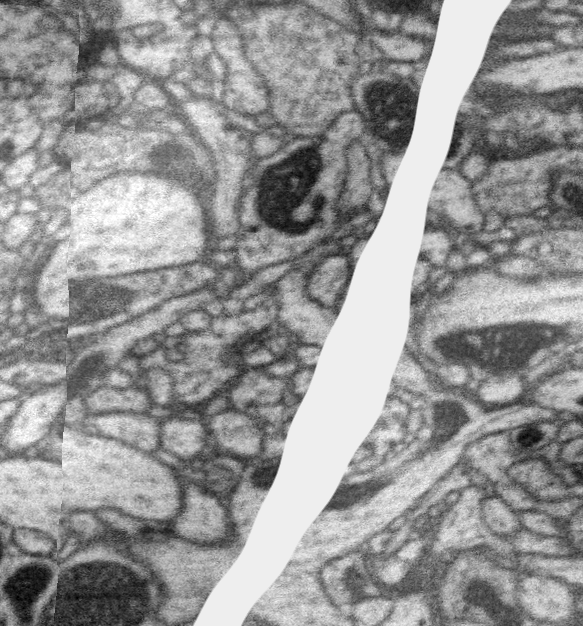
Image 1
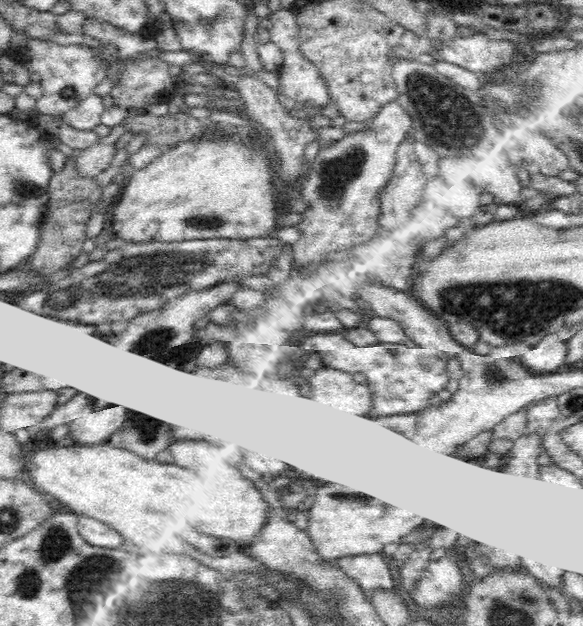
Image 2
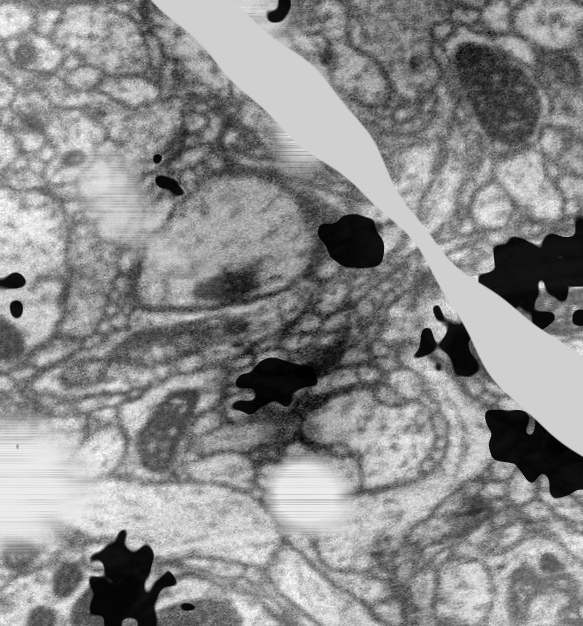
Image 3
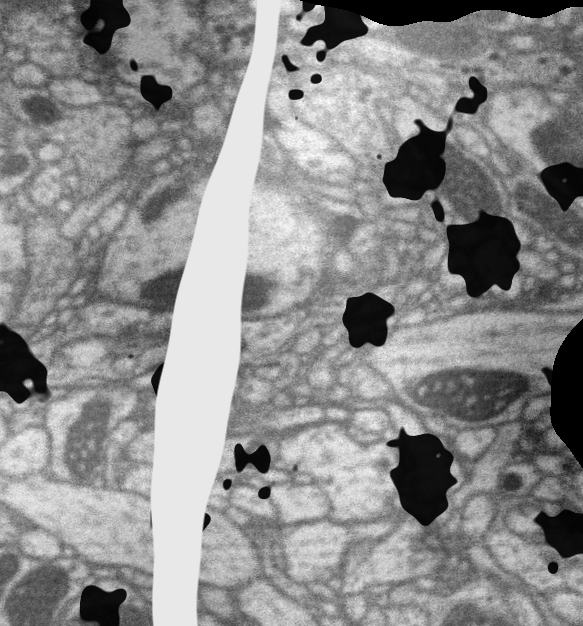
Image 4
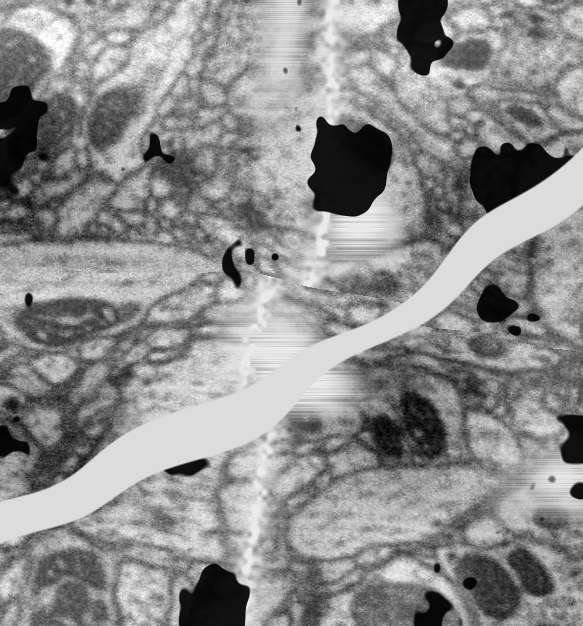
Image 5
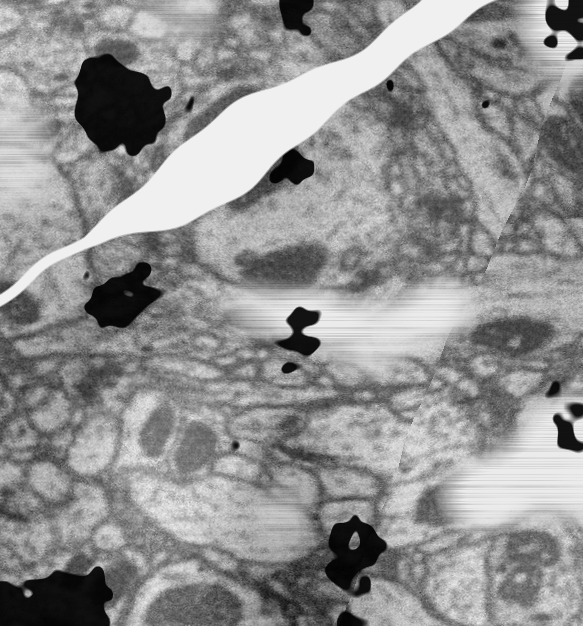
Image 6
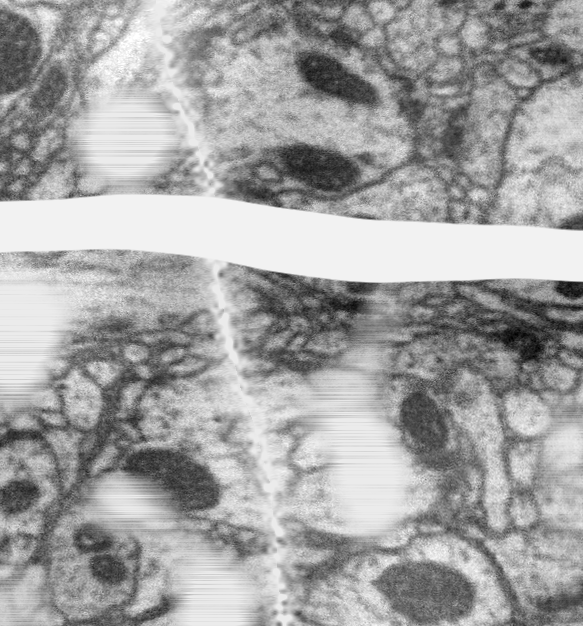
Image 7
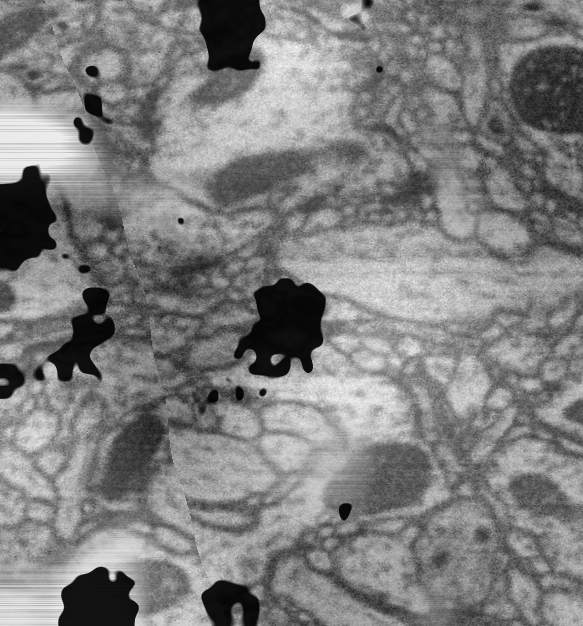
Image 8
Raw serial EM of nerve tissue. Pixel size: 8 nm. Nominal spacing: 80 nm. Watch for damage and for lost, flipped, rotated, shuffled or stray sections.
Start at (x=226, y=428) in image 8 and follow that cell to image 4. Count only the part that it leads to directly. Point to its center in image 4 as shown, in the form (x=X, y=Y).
(x=243, y=497)

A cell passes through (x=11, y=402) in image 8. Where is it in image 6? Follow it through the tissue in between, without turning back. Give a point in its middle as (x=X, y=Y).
(x=56, y=412)

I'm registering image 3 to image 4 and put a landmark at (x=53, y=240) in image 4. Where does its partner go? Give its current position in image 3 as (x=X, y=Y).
(x=97, y=238)

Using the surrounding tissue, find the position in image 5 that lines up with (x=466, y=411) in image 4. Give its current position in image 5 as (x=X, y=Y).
(x=61, y=336)

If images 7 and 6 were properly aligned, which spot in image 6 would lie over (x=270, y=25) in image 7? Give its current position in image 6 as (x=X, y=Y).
(x=303, y=54)

